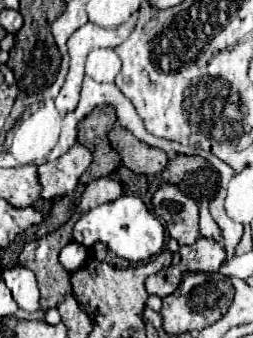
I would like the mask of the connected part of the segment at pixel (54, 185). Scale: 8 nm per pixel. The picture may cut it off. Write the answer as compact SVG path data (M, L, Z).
M76 143L56 161L40 165L38 177L42 185L42 197L54 199L72 193L74 187L78 185L80 175L88 169L90 163L92 163L92 153Z

